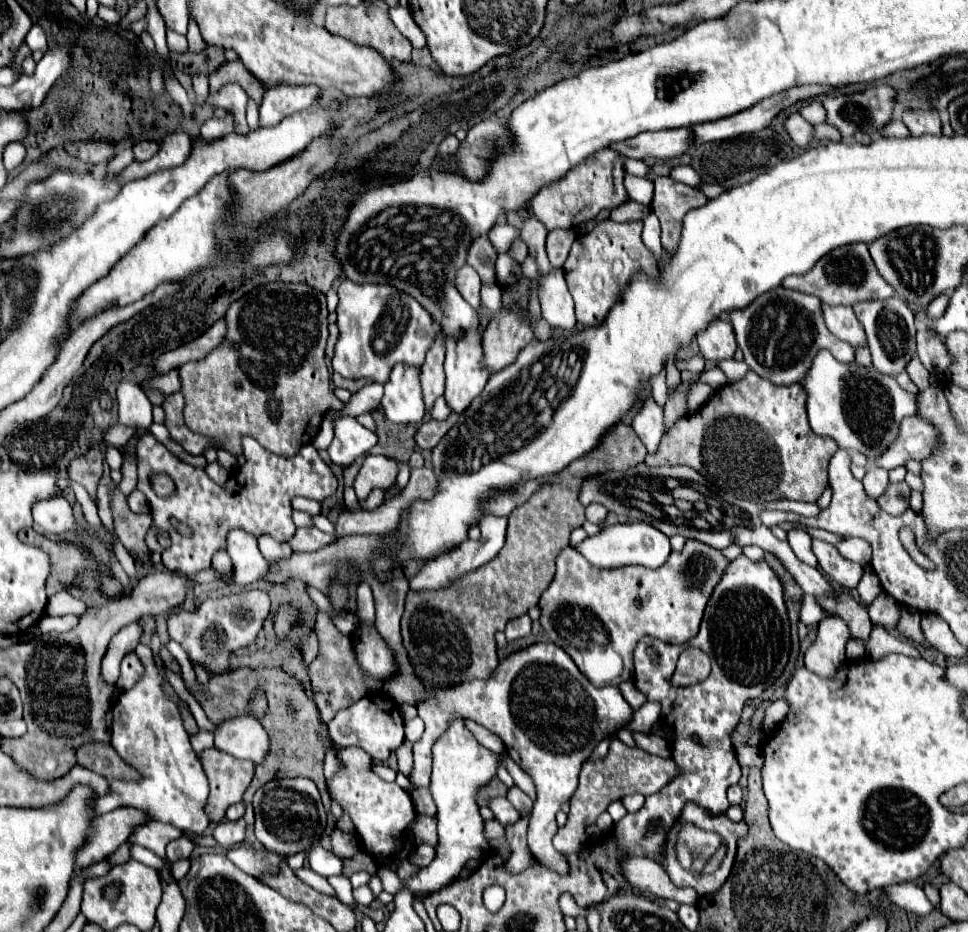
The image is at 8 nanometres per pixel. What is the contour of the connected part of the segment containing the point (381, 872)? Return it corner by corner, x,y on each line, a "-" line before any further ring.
378,868
376,874
380,876
384,890
388,890
390,894
394,894
394,892
404,884
404,882
396,876
396,872
392,872
392,870
388,870
388,868

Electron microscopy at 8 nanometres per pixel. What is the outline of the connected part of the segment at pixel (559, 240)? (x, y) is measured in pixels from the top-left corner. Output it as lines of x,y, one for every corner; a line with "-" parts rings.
550,230
548,232
548,238
546,238
546,252
548,252
548,258
550,258
550,264
554,268
562,268
562,264
566,262
568,258
568,252
570,252
570,246
572,242
576,240
576,234
574,230

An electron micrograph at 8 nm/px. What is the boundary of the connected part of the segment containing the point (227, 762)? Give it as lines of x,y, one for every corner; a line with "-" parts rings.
216,746
202,750
200,760
210,782
208,804
204,808
212,822
220,822
228,806
242,802
242,794
254,776
254,762
238,760

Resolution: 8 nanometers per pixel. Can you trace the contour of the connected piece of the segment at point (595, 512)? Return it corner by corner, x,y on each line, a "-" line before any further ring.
590,504
586,508
586,520
592,522
592,524
600,524
606,518
606,514
608,514
608,510
604,506
600,506
600,504

